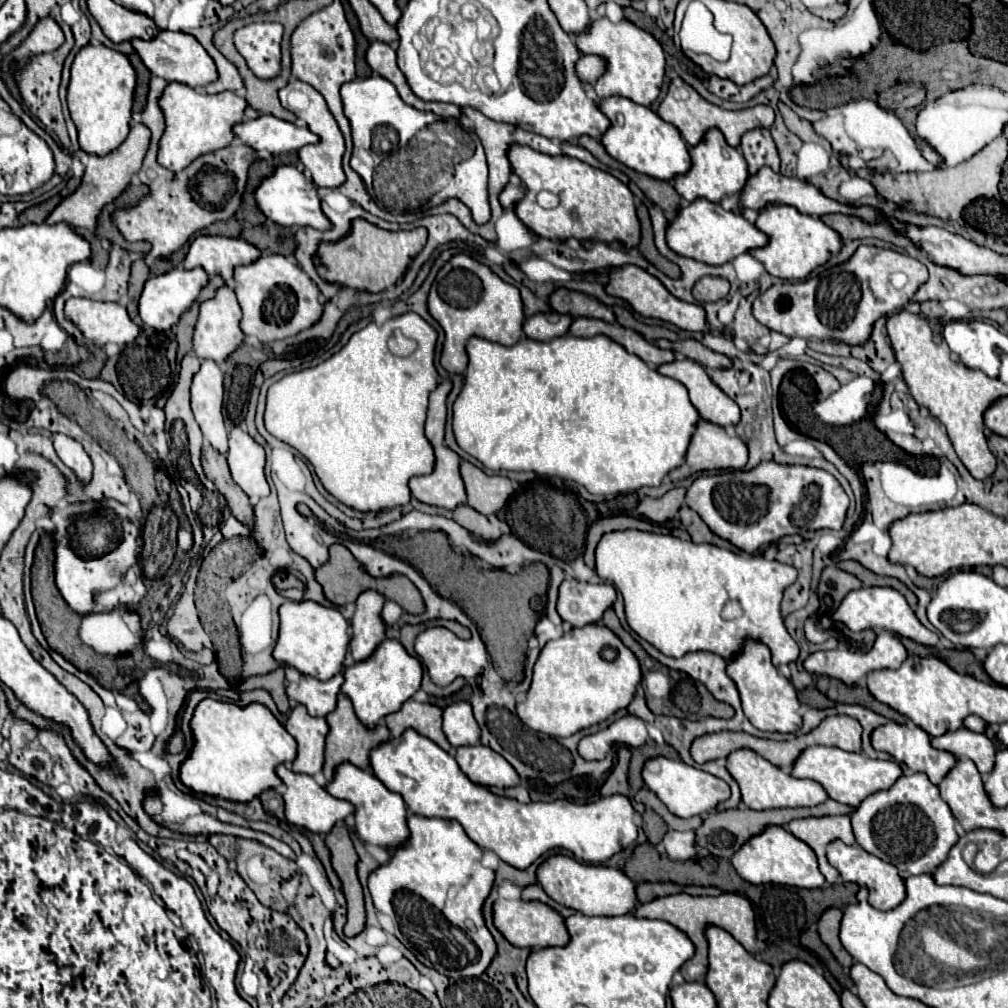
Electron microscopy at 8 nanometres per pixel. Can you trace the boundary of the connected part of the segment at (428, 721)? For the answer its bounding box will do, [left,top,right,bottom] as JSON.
[384,698,454,754]

